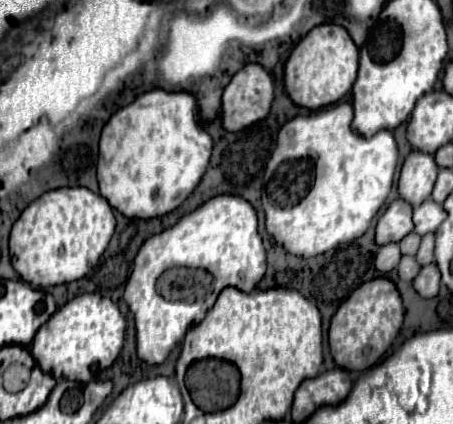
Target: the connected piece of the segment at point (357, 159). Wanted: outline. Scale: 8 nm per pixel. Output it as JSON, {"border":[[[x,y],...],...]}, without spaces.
{"border":[[[337,103],[313,115],[287,121],[265,169],[267,233],[299,257],[321,255],[361,237],[385,203],[397,165],[397,143],[391,131],[369,139],[351,131],[351,103]]]}

